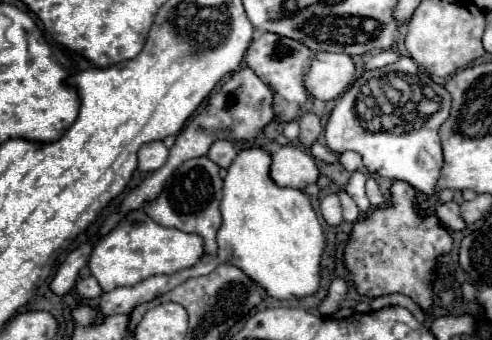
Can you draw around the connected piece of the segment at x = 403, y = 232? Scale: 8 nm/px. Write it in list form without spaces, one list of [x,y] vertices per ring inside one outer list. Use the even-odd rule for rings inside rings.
[[[396,181],[390,189],[392,205],[374,209],[364,221],[354,223],[352,237],[344,251],[346,267],[350,269],[360,295],[370,299],[402,293],[414,299],[424,311],[432,307],[432,281],[436,277],[436,257],[452,249],[450,231],[436,215],[420,213],[416,207],[416,191],[404,181]]]

